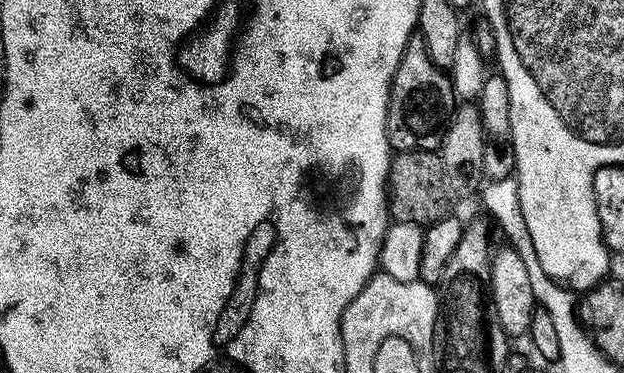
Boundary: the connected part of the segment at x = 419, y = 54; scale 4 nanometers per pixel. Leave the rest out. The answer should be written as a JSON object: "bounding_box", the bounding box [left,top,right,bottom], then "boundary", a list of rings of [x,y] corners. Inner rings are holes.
{"bounding_box":[384,33,458,152],"boundary":[[[413,33],[406,41],[398,69],[392,78],[392,88],[388,91],[388,116],[384,133],[393,152],[435,152],[457,106],[458,95],[453,91],[451,78],[428,56],[424,38]]]}

